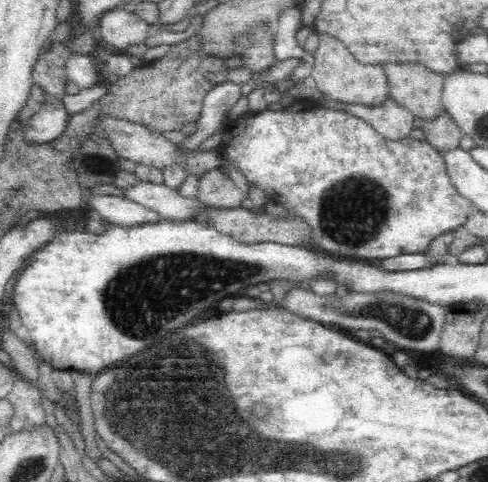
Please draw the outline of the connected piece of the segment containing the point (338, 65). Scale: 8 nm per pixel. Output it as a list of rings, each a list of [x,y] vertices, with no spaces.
[[[321,32],[318,34],[318,46],[314,51],[310,76],[316,83],[316,89],[333,101],[378,106],[390,98],[387,74],[381,65],[363,64],[357,61],[342,41]]]

